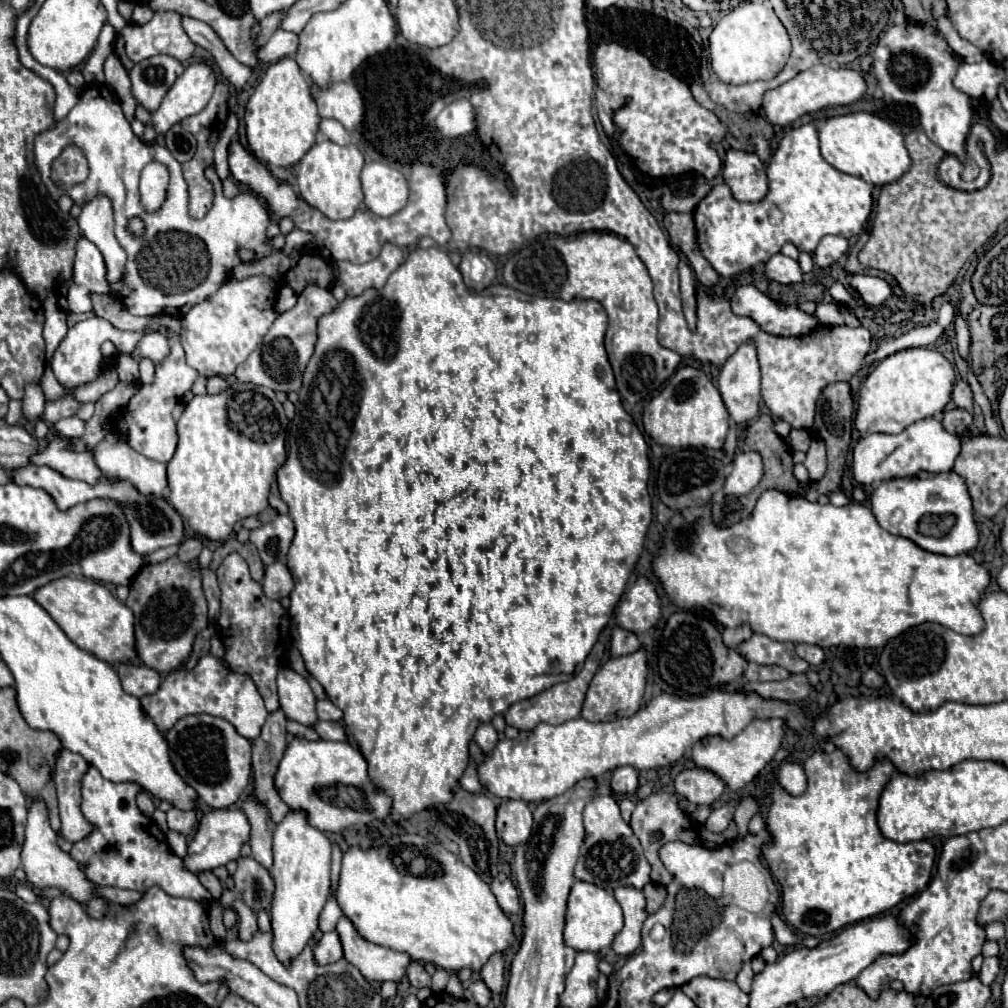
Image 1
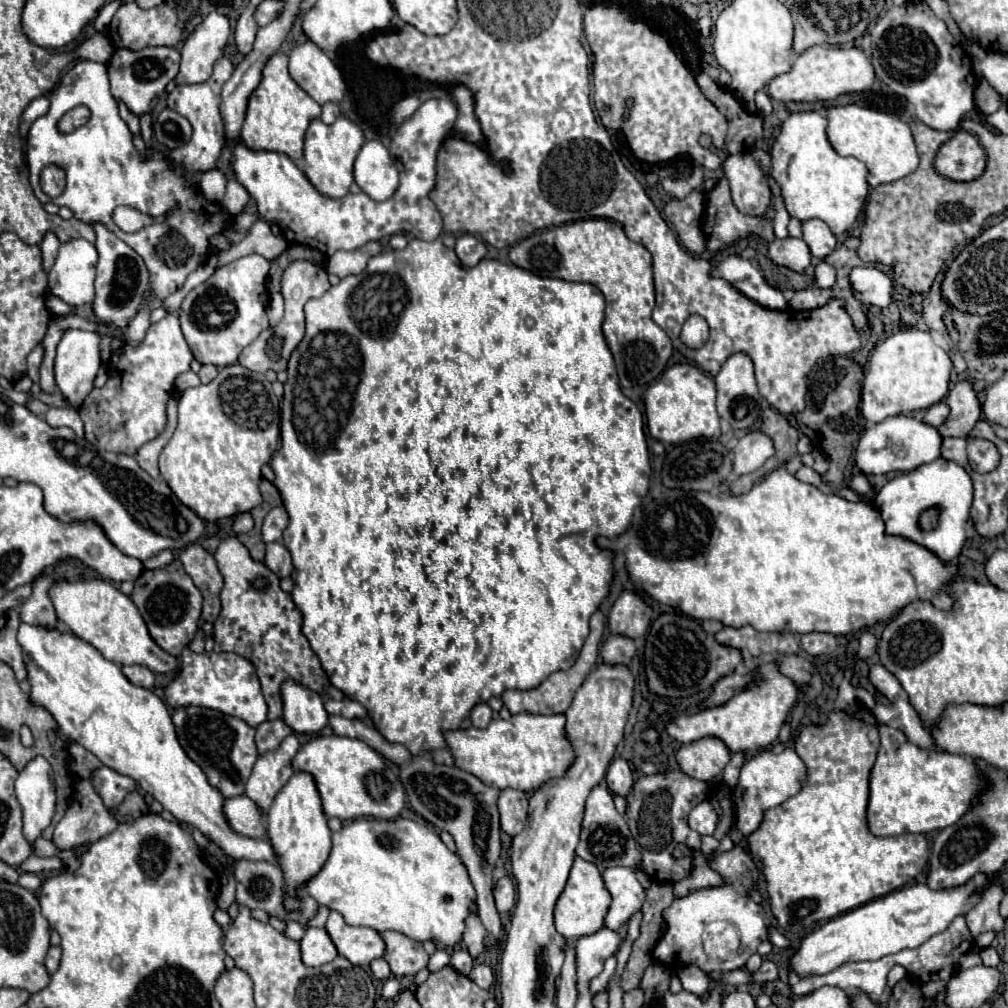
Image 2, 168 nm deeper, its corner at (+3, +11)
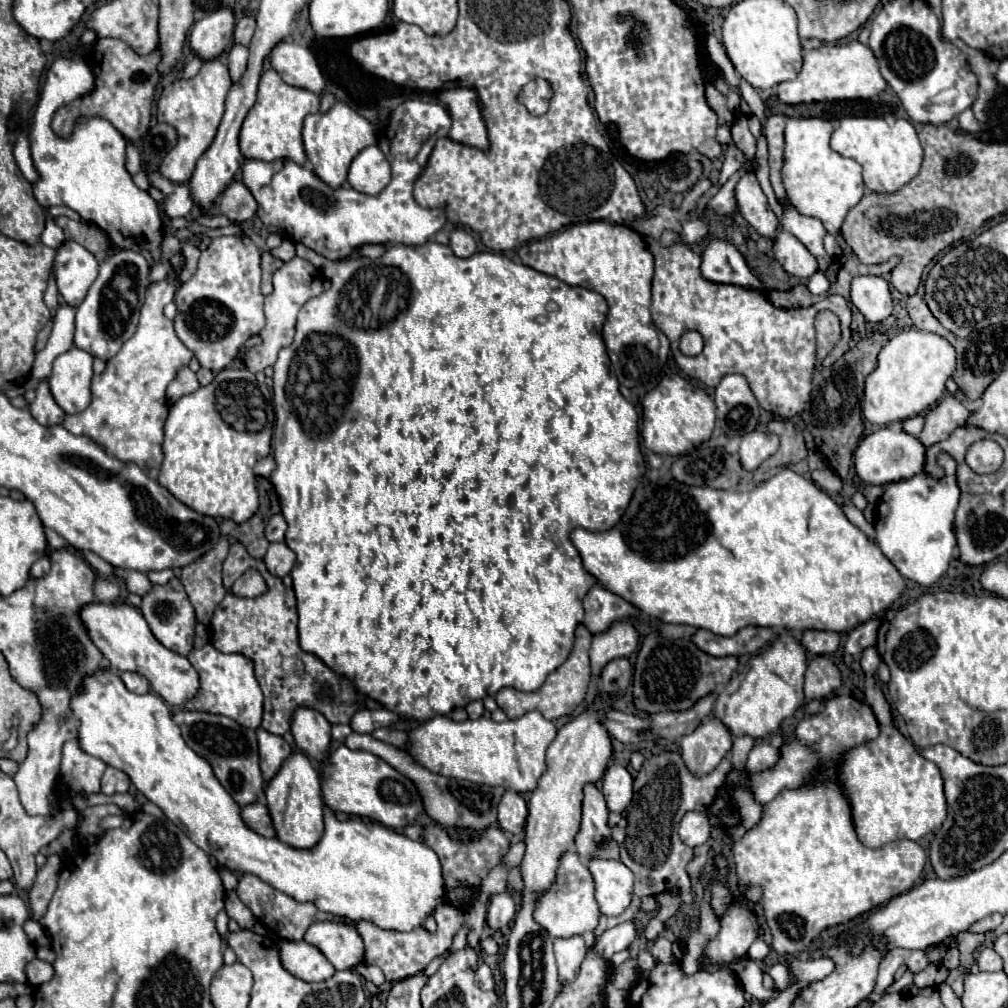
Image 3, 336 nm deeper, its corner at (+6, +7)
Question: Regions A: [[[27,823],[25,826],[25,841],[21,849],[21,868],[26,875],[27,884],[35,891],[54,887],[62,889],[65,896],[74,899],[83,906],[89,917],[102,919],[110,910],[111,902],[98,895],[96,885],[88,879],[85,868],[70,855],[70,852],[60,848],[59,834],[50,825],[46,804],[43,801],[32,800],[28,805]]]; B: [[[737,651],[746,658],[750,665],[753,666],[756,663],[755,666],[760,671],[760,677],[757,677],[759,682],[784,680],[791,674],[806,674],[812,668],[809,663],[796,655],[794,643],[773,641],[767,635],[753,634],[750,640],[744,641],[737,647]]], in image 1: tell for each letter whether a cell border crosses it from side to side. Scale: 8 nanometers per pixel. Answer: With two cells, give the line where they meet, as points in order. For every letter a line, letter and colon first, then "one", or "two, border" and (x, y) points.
A: one
B: two, border (757, 667), (762, 664), (778, 664), (791, 673)

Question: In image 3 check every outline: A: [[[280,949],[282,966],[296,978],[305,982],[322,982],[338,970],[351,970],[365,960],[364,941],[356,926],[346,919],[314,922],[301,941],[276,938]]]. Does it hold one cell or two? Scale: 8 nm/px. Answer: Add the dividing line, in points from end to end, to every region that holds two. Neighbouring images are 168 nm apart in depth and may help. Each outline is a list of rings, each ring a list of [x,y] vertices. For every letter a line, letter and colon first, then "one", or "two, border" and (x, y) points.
A: two, border (303, 939), (311, 943), (336, 970)

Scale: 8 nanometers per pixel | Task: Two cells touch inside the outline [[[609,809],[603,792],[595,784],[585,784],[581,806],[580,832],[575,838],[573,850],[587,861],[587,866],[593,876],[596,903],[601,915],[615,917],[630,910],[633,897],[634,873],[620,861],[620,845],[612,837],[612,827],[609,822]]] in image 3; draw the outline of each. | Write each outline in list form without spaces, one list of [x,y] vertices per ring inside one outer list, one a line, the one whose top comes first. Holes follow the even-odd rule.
[[[585,784],[580,832],[573,848],[584,861],[593,858],[620,861],[620,845],[612,837],[608,819],[609,809],[603,792],[595,784]]]
[[[593,858],[587,866],[593,876],[601,915],[615,917],[632,908],[634,873],[623,862]]]

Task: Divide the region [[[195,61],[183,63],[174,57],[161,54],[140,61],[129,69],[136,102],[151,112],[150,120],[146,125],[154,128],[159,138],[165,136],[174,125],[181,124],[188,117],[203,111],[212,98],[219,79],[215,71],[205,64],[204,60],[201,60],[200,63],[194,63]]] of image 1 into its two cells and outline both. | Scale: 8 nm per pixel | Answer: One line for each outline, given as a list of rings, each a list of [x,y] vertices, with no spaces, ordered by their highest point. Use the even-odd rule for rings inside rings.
[[[161,54],[149,57],[129,69],[133,95],[137,104],[149,112],[160,106],[174,81],[185,71],[186,63]]]
[[[196,60],[186,63],[185,71],[174,81],[166,96],[163,97],[158,109],[150,114],[150,120],[146,125],[154,128],[159,138],[162,138],[176,124],[181,124],[183,120],[200,113],[212,98],[213,91],[219,81],[215,71],[205,64],[204,60],[194,63]]]

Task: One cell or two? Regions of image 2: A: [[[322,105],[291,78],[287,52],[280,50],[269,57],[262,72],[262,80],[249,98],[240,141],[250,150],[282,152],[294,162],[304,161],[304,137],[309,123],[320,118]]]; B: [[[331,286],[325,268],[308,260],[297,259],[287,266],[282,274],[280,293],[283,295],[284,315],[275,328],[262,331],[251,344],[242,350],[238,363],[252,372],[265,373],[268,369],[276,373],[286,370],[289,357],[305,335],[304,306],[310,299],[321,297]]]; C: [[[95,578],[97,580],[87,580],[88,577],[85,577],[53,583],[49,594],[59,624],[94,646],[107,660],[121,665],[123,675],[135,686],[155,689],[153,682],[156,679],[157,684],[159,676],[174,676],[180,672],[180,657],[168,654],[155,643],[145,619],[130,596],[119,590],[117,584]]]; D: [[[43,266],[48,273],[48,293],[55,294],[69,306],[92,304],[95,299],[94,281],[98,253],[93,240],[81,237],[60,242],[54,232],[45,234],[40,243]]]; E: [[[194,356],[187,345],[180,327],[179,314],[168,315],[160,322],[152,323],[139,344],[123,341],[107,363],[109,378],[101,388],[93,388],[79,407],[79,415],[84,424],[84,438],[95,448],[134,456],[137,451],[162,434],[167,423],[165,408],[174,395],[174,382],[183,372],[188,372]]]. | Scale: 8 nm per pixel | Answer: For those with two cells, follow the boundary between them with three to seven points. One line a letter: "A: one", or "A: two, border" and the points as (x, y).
A: one
B: one
C: two, border (122, 667), (126, 664), (142, 664), (148, 667), (157, 677)
D: two, border (62, 242), (58, 247), (54, 261), (46, 271)
E: one

